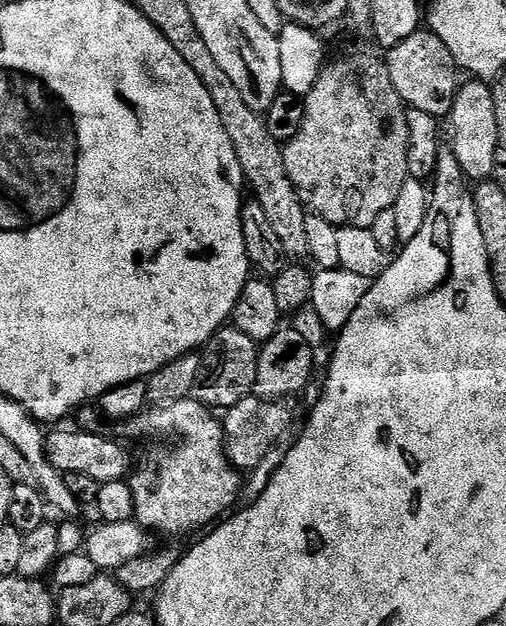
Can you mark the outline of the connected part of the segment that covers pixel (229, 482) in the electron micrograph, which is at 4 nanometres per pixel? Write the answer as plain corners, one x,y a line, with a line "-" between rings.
194,398
170,400
167,404
148,406
126,421
125,428
135,440
171,440
160,448
149,449
147,457
140,464
138,461
134,465
129,476
133,490
135,520
149,533
164,532
167,536
183,536
186,532
195,532
202,524
212,525
224,515
223,511
234,504
239,492
241,496
245,480
240,469
227,460
222,419
200,400

